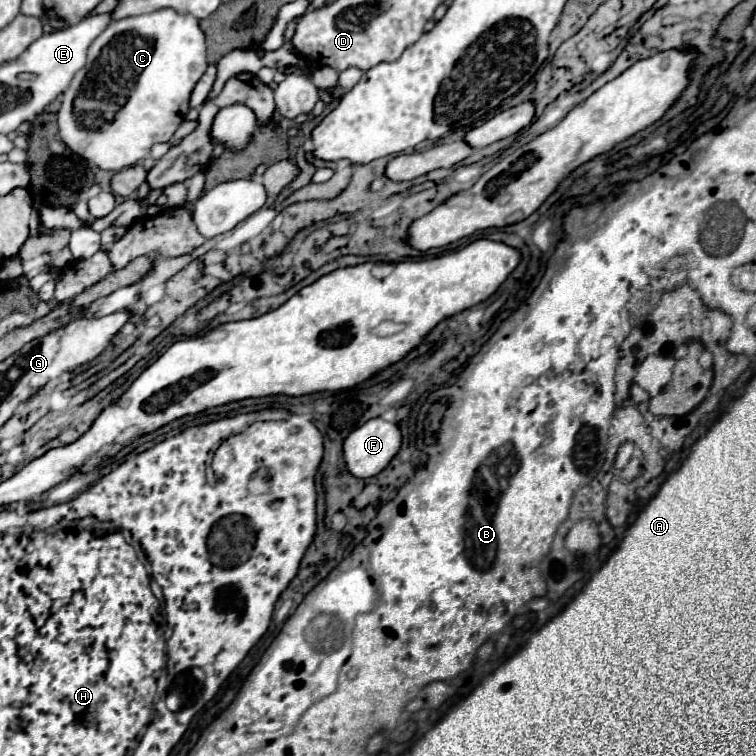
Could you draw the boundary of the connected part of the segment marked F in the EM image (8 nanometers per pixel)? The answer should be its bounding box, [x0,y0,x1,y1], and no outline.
[343,417,401,477]

